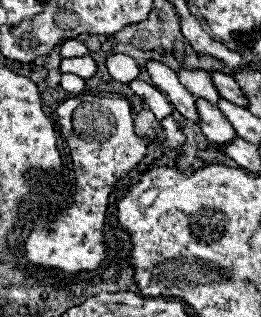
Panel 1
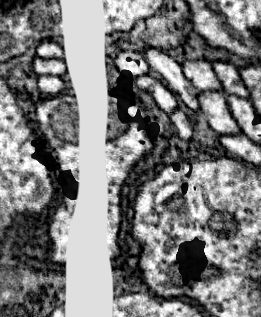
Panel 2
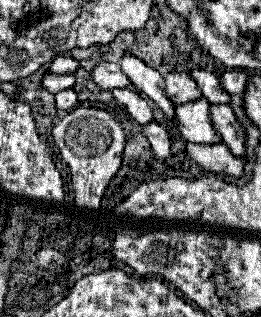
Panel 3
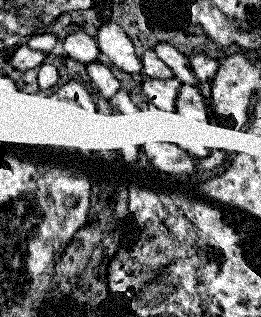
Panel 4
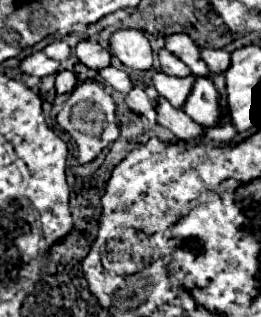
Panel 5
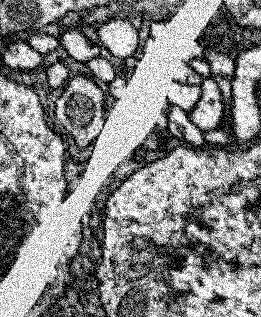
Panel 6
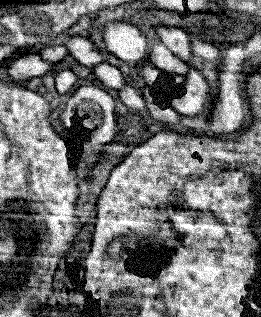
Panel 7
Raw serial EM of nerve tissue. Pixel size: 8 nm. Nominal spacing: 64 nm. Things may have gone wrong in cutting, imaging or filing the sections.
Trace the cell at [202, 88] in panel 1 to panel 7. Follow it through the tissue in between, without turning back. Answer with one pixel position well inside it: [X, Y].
[161, 57]

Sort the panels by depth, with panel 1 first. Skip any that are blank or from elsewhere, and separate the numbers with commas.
1, 2, 3, 4, 5, 6, 7

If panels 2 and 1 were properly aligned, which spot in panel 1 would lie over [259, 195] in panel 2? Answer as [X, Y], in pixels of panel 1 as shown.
[245, 196]

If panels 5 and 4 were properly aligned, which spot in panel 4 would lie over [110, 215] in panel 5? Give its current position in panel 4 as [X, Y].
[132, 204]

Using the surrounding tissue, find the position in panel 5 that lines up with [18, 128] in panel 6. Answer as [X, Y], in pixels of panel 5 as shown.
[20, 130]

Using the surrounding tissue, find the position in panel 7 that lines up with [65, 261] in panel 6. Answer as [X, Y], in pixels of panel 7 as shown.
[52, 251]

